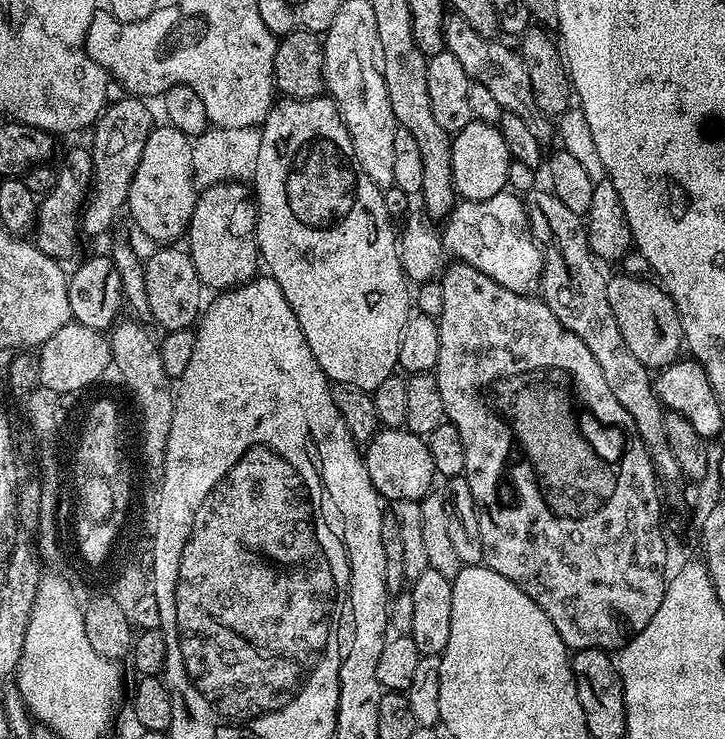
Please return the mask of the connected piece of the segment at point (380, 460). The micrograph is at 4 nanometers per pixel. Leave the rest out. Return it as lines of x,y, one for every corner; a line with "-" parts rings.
381,427
363,449
364,465
370,474
370,482
374,482
377,494
385,501
423,500
433,491
432,479
438,473
430,458
427,439
409,432
407,427

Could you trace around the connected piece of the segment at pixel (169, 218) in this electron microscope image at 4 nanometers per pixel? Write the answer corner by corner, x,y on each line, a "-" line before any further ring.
169,124
153,127
143,146
142,158
139,159
138,169
134,172
130,186
127,189
126,210
136,222
135,227
148,235
156,244
168,244
185,235
187,226
192,220
198,195
194,185
194,168
192,164
191,139

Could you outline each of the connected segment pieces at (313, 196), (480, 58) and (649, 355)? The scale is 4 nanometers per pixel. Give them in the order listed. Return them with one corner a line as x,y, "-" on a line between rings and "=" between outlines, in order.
321,94
309,100
293,100
280,98
273,103
259,129
261,145
257,170
254,177
254,202
256,205
256,231
254,239
258,249
259,259
266,267
267,275
271,276
278,286
282,286
282,294
286,294
286,302
290,302
290,310
298,318
298,326
302,326
302,334
322,370
329,381
337,384
349,384
350,387
360,388
364,392
373,393
386,378
390,378
397,371
400,362
400,347
402,334
410,315
410,281
404,275
404,265
400,262
400,245
398,243
398,228
394,225
394,217
386,210
383,191
366,178
366,170
358,166
358,158
354,154
354,142
348,133
348,127
340,116
340,111
332,97
=
452,14
447,17
444,26
444,43
447,51
452,52
454,58
458,58
458,62
462,62
462,70
466,70
469,81
489,85
494,99
503,111
527,114
530,131
536,139
541,142
547,142
551,136
553,139
553,121
544,113
536,111
534,90
530,86
530,74
526,74
526,66
522,66
519,51
515,47
507,48
498,41
499,39
491,36
478,34
478,30
470,27
470,22
466,22
460,15
=
617,274
609,275
607,281
606,298
610,298
610,310
614,310
618,330
622,330
622,339
630,346
634,358
650,370
669,368
681,359
685,347
684,331
672,295
648,278

